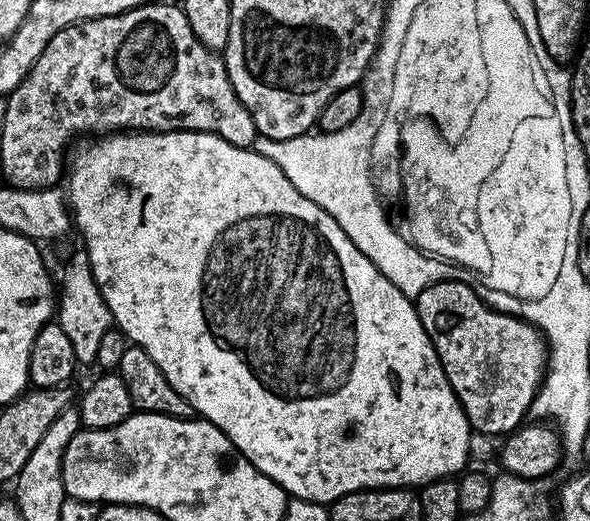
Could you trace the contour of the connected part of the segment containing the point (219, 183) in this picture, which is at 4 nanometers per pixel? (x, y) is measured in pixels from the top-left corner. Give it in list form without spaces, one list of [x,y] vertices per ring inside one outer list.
[[[199,131],[107,133],[87,143],[90,144],[80,148],[75,153],[74,164],[71,167],[69,164],[68,167],[68,179],[70,175],[68,206],[72,212],[73,226],[76,231],[82,234],[84,241],[82,243],[88,253],[88,260],[91,262],[96,285],[99,286],[100,293],[103,294],[104,301],[107,302],[108,309],[111,310],[113,326],[121,331],[133,346],[144,348],[148,357],[152,357],[152,361],[156,361],[156,365],[160,365],[160,373],[164,373],[164,377],[168,377],[168,385],[172,385],[172,389],[176,389],[176,393],[180,393],[180,397],[184,397],[184,401],[188,401],[188,405],[192,405],[201,418],[216,425],[216,429],[220,429],[228,437],[228,441],[232,441],[232,445],[237,451],[244,457],[248,457],[248,461],[252,461],[252,465],[256,465],[256,469],[260,469],[260,473],[272,477],[272,481],[276,481],[276,485],[280,485],[286,490],[287,496],[329,505],[353,491],[373,491],[380,487],[420,489],[426,483],[437,479],[448,479],[467,470],[468,464],[466,462],[470,459],[472,428],[464,413],[461,401],[456,397],[456,393],[440,365],[440,357],[436,353],[428,333],[424,333],[424,325],[420,325],[418,309],[412,302],[411,296],[400,293],[400,289],[396,289],[396,285],[392,285],[392,281],[388,281],[388,277],[384,277],[384,273],[380,273],[380,269],[376,269],[376,265],[372,265],[372,261],[368,261],[368,257],[364,257],[364,253],[360,253],[360,249],[348,237],[348,233],[344,233],[344,229],[340,229],[338,222],[327,211],[320,209],[320,205],[308,201],[308,197],[304,197],[304,193],[300,189],[296,189],[296,185],[292,181],[288,181],[288,177],[272,160],[249,147],[237,147],[224,141],[218,135],[209,135]]]

